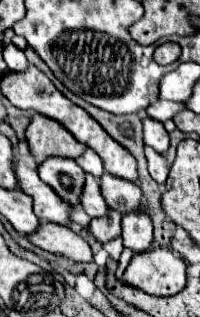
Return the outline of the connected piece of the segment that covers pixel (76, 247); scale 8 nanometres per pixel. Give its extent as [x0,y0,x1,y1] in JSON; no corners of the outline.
[29,222,93,262]

